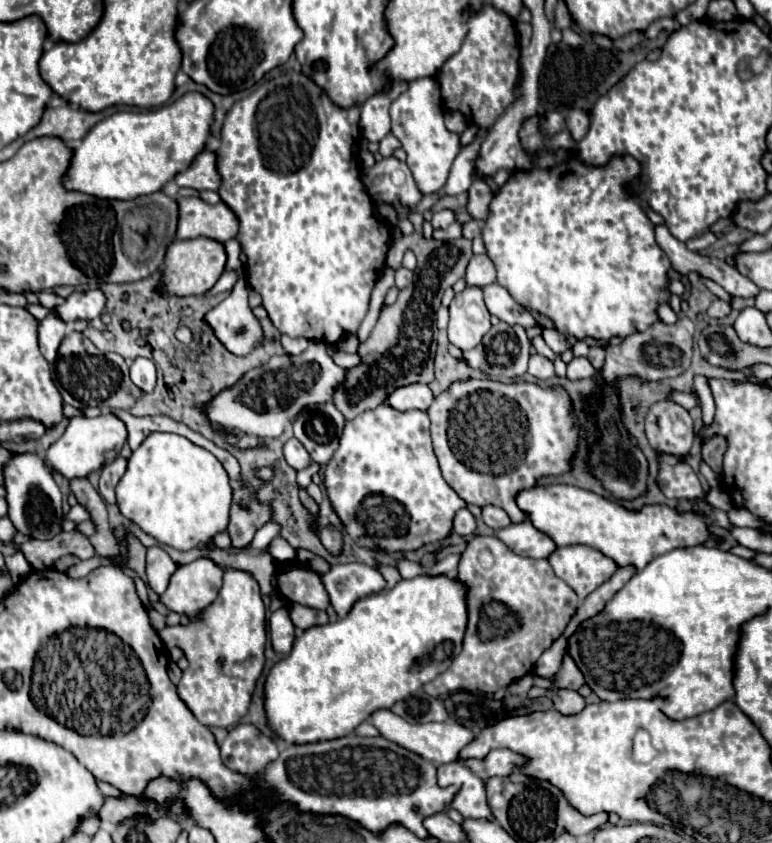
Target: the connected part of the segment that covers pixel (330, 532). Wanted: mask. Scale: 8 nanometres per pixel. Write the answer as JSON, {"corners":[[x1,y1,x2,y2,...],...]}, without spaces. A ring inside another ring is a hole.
{"corners":[[328,525,328,527,322,529,320,541,322,541,324,549,326,549,330,555,334,555,334,557,342,555,342,551,344,551,344,533,342,533,340,529,336,529,334,525]]}

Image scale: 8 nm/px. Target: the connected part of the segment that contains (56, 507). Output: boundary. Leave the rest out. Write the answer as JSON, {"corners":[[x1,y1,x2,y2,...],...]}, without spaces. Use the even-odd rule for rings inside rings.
{"corners":[[18,453,14,459,6,463,4,479,6,479,6,499,10,507,8,517,14,523,14,527,20,533,38,541,56,537,62,531,62,523,64,523,62,493,54,483,52,473,44,465,44,461,32,453]]}

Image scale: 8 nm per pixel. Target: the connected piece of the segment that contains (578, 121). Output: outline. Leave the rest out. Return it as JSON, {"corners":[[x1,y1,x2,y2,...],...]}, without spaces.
{"corners":[[572,109,566,117,566,125,568,125,568,131,572,133,572,137,576,141,580,141,586,131,588,131,588,125,590,125,590,119,588,119,588,113,582,111,582,109]]}

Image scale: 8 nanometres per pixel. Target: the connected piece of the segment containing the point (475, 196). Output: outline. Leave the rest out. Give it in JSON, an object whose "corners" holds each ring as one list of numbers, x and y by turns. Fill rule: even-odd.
{"corners":[[474,179,474,183,468,189,466,211,477,221,485,221,490,215,489,205,492,197,494,191,488,187,488,183,482,179]]}

